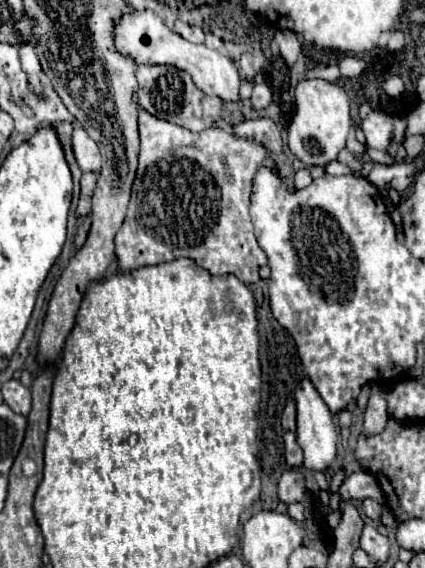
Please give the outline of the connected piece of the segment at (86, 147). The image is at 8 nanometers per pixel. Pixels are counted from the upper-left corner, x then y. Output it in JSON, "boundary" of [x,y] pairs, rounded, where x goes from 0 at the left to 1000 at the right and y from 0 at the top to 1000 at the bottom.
{"boundary":[[[181,224],[172,231],[172,266],[176,266],[176,280],[181,280],[181,290],[191,294],[191,301],[219,301],[219,305],[238,301],[242,280],[233,269],[233,259],[200,234],[195,224]]]}

